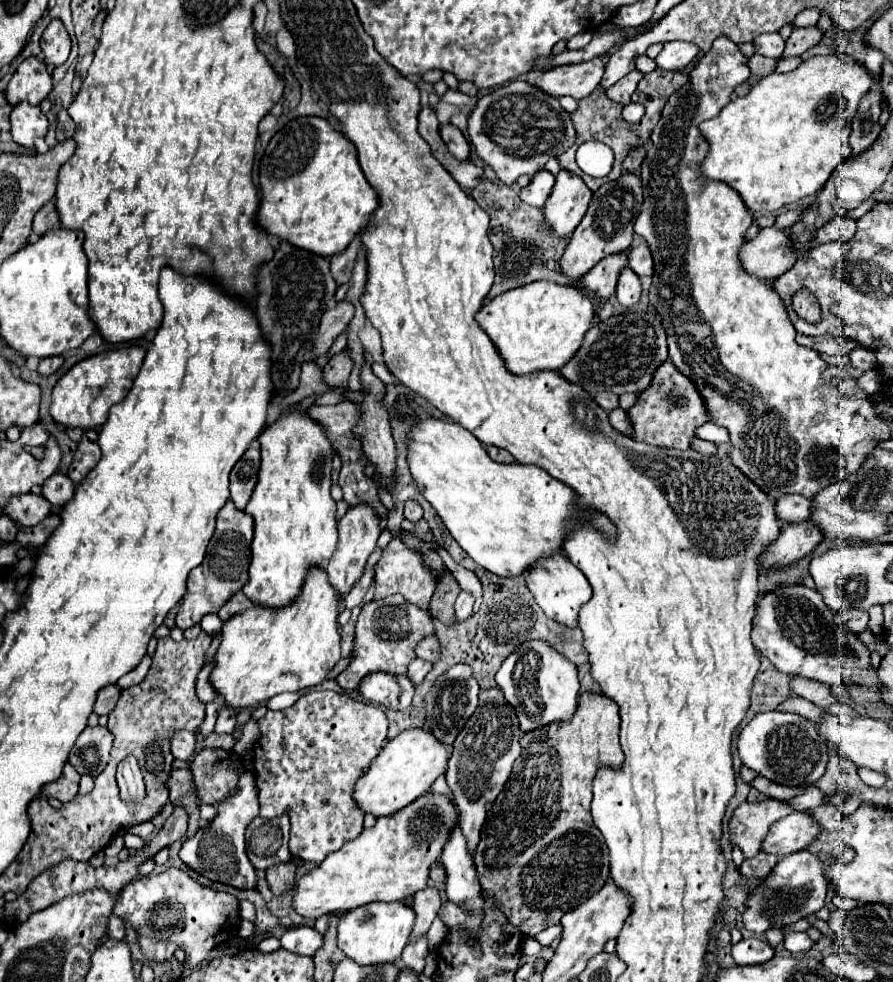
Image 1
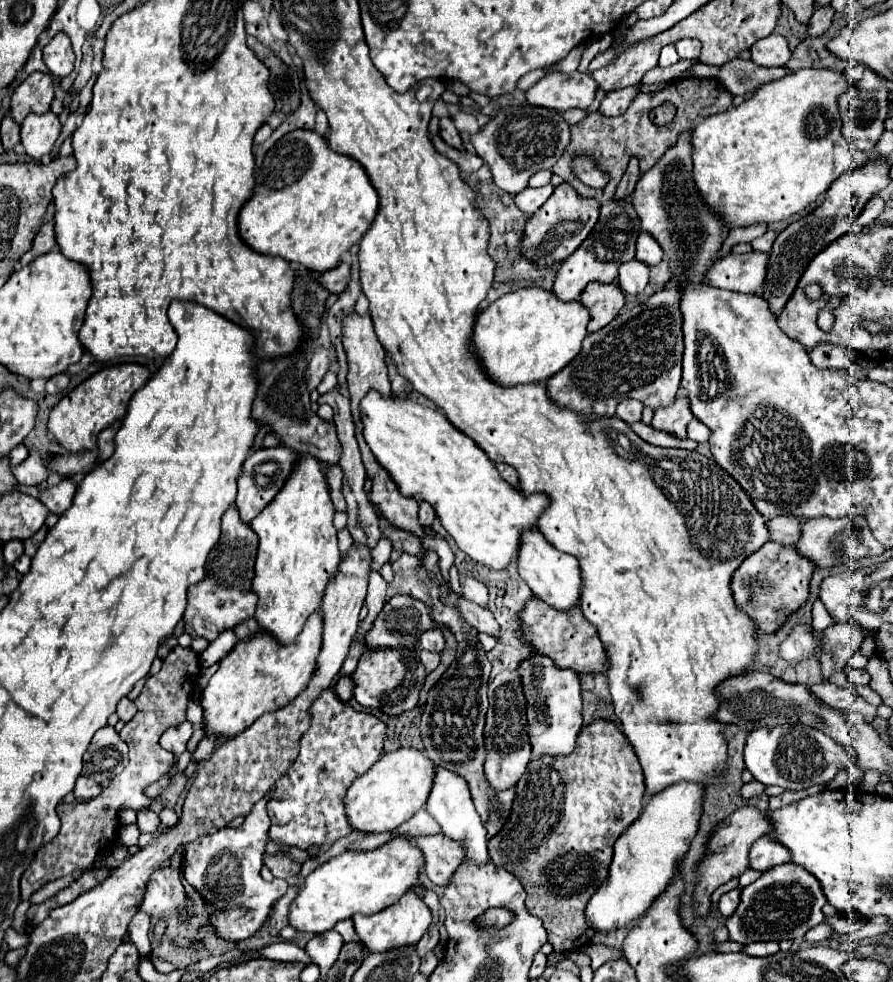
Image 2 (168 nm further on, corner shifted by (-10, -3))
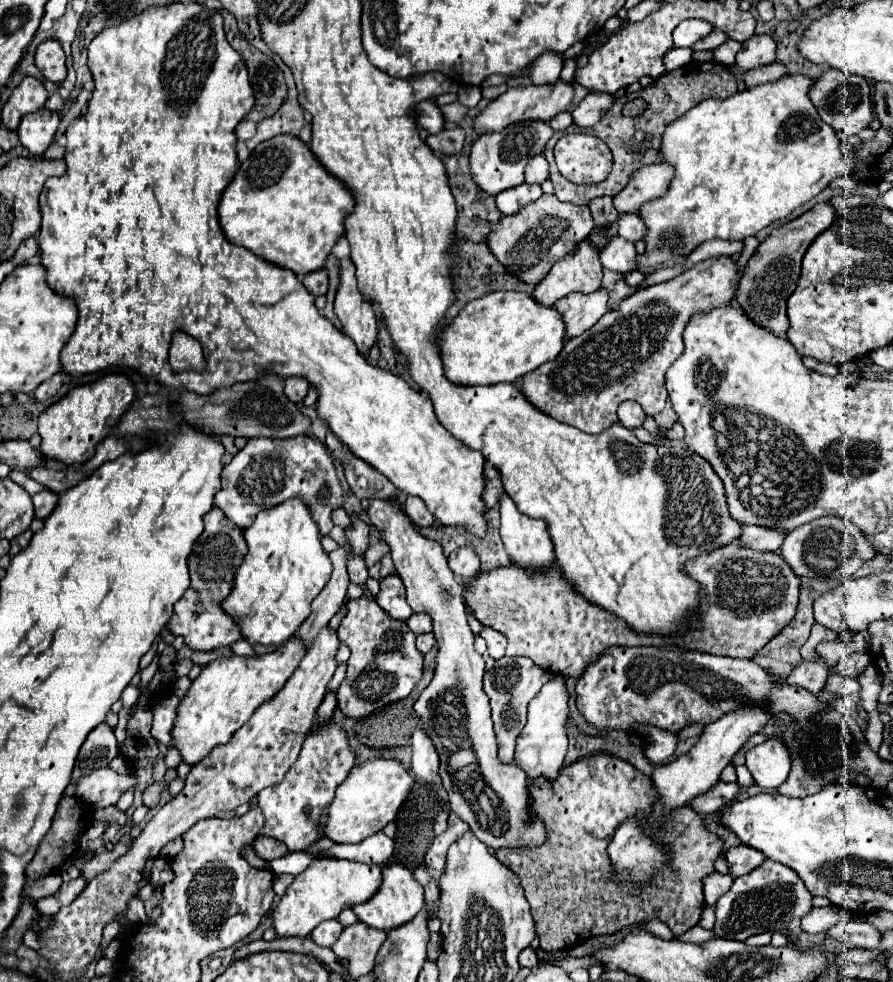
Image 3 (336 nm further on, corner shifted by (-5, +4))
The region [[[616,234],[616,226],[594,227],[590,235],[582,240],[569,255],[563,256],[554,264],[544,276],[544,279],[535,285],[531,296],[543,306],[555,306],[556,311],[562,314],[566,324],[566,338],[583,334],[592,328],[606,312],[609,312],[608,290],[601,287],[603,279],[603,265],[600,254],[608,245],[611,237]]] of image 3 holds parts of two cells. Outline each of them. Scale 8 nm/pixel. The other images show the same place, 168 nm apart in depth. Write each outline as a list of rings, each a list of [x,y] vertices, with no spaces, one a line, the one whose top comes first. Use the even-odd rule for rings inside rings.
[[[616,226],[594,227],[590,235],[582,240],[573,252],[563,256],[558,263],[554,264],[544,279],[535,285],[531,296],[543,306],[549,307],[562,297],[570,295],[571,292],[589,293],[601,288],[603,265],[600,254],[614,234],[616,234]]]
[[[603,287],[589,293],[571,292],[558,300],[554,306],[566,324],[566,338],[574,339],[592,328],[609,312],[608,300],[609,292]]]

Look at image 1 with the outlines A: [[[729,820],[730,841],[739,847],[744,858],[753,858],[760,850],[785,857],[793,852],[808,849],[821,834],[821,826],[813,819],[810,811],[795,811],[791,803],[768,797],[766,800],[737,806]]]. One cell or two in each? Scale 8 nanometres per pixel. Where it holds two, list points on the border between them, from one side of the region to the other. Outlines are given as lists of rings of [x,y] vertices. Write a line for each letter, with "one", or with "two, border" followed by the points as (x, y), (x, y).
A: two, border (794, 811), (781, 817), (771, 826), (762, 840), (760, 849)

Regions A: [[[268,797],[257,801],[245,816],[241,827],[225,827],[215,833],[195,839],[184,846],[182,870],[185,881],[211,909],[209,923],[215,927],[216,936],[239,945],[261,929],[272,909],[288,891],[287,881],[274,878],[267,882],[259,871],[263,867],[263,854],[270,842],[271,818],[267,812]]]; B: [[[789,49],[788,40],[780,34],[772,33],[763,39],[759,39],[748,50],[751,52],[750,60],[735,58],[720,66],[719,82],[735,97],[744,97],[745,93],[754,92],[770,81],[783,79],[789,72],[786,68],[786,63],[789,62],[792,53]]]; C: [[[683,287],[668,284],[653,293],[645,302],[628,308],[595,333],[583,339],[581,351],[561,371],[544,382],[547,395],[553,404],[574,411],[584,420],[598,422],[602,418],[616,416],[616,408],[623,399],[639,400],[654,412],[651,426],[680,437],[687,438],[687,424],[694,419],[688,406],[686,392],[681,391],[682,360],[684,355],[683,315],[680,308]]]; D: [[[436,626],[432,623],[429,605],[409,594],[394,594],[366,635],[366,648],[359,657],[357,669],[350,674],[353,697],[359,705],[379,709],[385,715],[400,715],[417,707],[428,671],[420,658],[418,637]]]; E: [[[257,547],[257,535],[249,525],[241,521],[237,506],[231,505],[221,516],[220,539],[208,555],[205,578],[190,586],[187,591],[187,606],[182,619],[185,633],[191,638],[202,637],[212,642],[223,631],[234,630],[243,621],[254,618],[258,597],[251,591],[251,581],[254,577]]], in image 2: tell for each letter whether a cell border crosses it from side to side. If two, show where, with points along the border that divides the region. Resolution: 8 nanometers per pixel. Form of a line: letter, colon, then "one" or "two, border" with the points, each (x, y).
A: one
B: two, border (749, 60), (760, 66), (785, 66)
C: two, border (680, 391), (669, 405), (661, 406), (654, 412)
D: two, border (417, 642), (411, 647), (399, 645), (366, 648)
E: one

